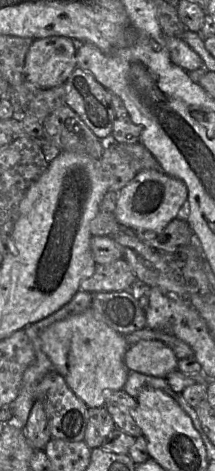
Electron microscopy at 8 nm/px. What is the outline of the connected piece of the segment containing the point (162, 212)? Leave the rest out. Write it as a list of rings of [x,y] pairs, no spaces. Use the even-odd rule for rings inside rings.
[[[143,170],[119,192],[115,216],[117,220],[135,230],[161,230],[186,209],[188,190],[183,181],[161,170]]]

